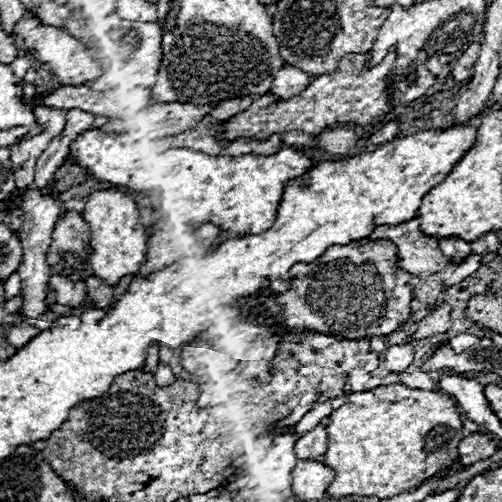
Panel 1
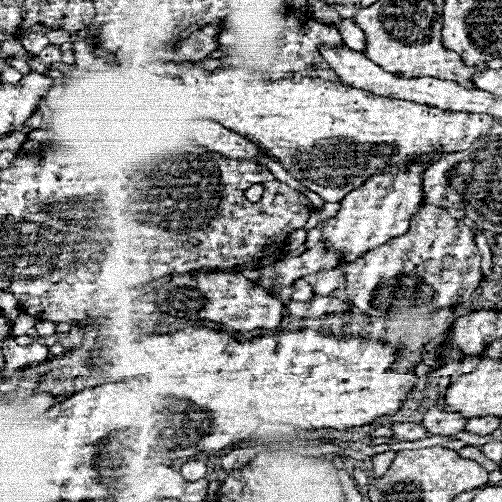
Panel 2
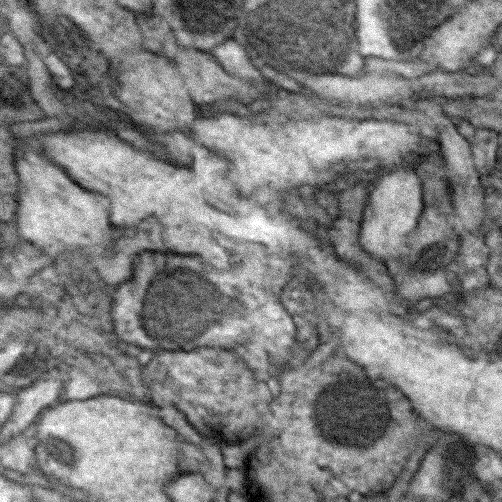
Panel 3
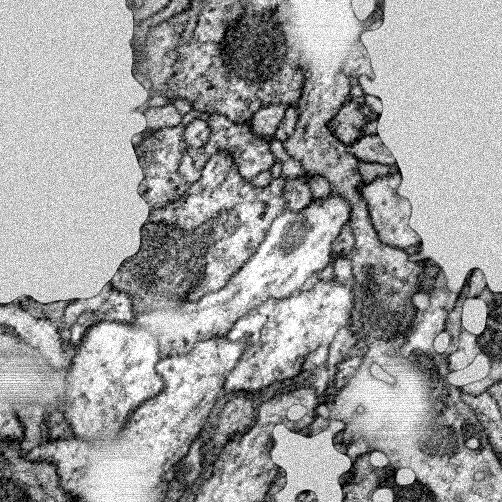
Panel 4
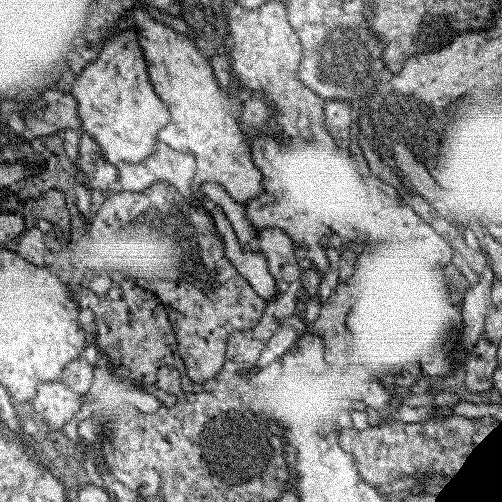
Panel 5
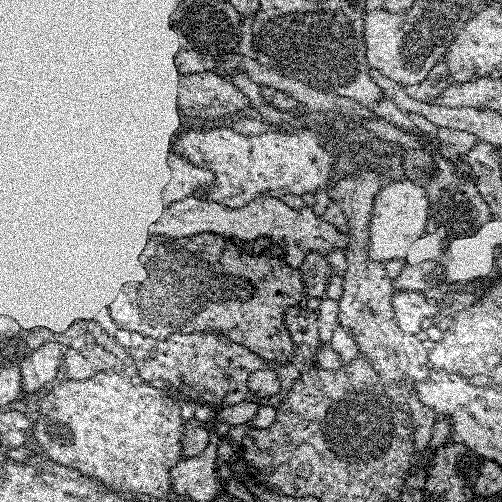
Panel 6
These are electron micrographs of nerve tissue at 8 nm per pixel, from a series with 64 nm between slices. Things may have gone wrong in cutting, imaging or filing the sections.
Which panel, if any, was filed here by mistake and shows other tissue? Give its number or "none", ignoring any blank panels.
2

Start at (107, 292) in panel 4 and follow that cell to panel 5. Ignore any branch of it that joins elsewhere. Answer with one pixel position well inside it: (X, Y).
(94, 171)

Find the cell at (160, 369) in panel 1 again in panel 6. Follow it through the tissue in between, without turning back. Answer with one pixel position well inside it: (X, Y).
(342, 342)

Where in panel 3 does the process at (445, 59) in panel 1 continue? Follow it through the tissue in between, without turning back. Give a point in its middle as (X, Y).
(97, 65)

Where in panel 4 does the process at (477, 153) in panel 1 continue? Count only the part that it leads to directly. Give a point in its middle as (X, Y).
(113, 372)

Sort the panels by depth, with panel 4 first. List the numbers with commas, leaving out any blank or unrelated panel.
4, 6, 5, 3, 1

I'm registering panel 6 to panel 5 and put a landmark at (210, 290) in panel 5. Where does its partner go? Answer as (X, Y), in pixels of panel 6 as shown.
(243, 291)

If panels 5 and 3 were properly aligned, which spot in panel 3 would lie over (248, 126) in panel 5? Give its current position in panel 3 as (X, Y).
(179, 158)

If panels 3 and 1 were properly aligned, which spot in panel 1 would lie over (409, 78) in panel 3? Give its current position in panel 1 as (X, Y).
(100, 88)

